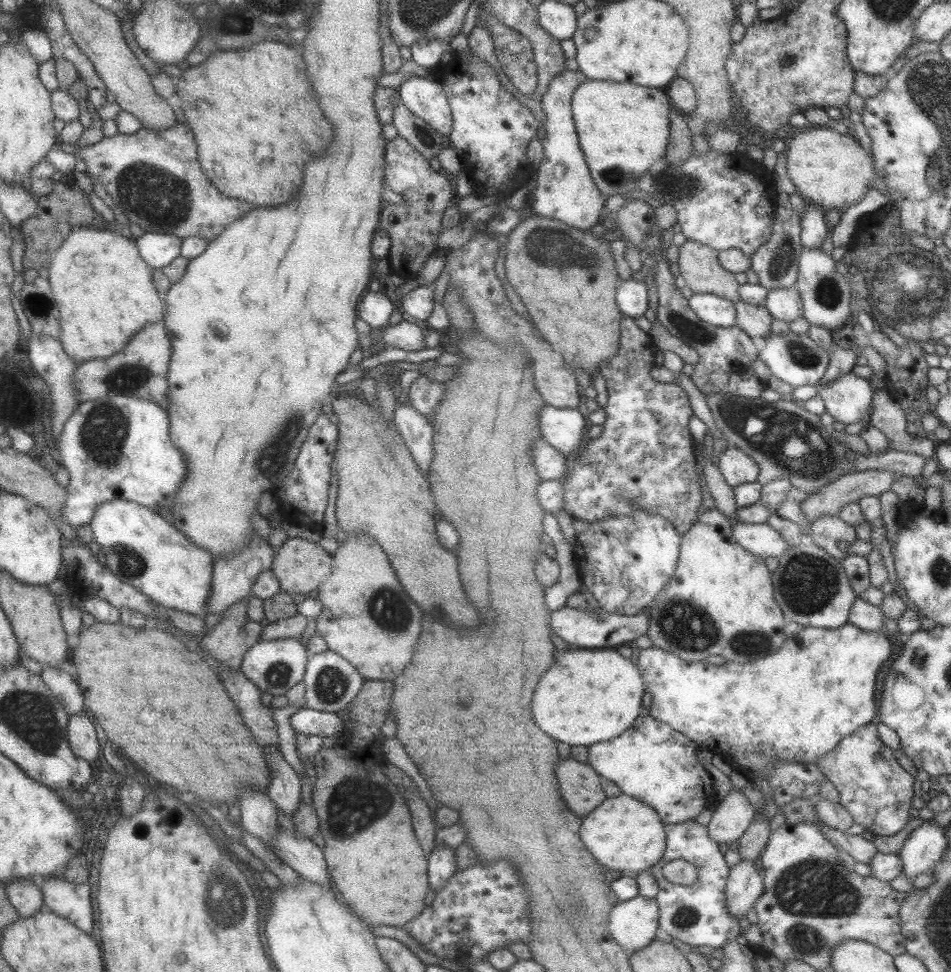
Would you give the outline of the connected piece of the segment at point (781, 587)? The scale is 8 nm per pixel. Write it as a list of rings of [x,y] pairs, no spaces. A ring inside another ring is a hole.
[[[806,540],[799,544],[787,547],[779,557],[777,568],[770,573],[773,587],[773,596],[781,609],[785,620],[797,622],[802,627],[836,629],[848,623],[848,614],[853,602],[858,597],[844,573],[842,561],[829,556],[822,548]]]

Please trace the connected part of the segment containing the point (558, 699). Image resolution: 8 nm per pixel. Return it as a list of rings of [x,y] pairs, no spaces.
[[[616,648],[567,650],[555,652],[553,666],[539,678],[533,698],[531,716],[535,724],[553,740],[569,746],[590,746],[611,740],[635,722],[644,682],[638,668],[617,653]]]

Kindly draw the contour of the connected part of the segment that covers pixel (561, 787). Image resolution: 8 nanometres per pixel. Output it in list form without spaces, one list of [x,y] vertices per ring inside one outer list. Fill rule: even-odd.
[[[561,760],[555,766],[555,774],[559,794],[566,807],[577,816],[587,816],[606,799],[600,786],[600,777],[592,766],[575,760]]]

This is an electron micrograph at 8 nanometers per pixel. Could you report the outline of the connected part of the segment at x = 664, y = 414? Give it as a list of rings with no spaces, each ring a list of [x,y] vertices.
[[[622,316],[620,321],[619,350],[609,360],[602,360],[598,374],[605,379],[608,399],[603,410],[605,421],[598,437],[588,438],[577,452],[579,457],[561,484],[564,492],[564,510],[572,519],[581,519],[591,524],[609,518],[628,516],[634,507],[659,516],[682,535],[695,522],[696,512],[703,509],[701,500],[703,492],[697,479],[698,465],[694,440],[687,428],[692,412],[686,393],[675,384],[657,382],[649,372],[654,368],[653,356],[648,347],[651,338],[647,332],[638,327],[633,319]]]

